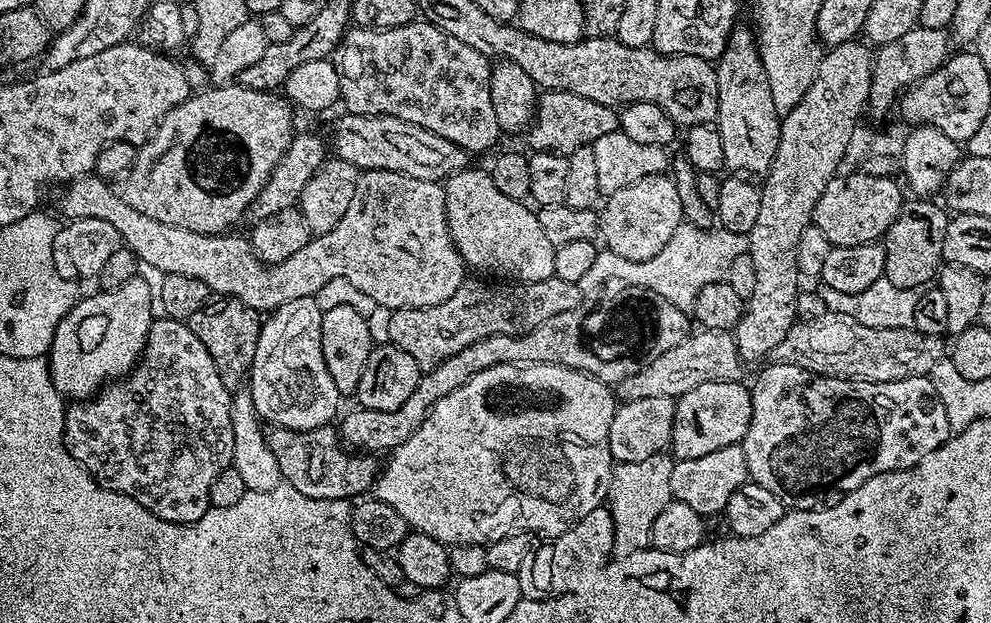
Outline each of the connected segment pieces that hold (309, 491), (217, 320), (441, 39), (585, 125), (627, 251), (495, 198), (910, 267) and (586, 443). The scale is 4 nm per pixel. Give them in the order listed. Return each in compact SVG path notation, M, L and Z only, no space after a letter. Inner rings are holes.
M332 426L296 431L294 438L288 438L286 429L282 432L282 442L270 445L278 462L281 481L294 486L298 494L306 494L322 502L344 502L351 492L360 492L367 484L369 487L370 480L364 477L368 472L367 466L360 460L348 461L342 453L336 452L336 440L338 444L338 432Z
M222 296L210 298L186 321L192 333L206 346L210 358L214 358L214 366L218 370L218 378L222 378L222 386L226 386L229 394L235 393L245 383L246 377L252 371L252 363L256 352L262 347L260 329L262 327L261 313L246 306L238 298Z
M417 18L411 24L398 26L390 30L374 30L373 28L349 27L344 36L336 46L336 51L330 57L333 66L338 70L340 75L340 97L348 108L347 111L353 116L393 116L402 118L406 122L414 122L450 142L454 142L459 148L463 148L469 154L475 152L484 152L487 148L492 148L496 144L496 139L502 136L498 120L494 118L494 102L490 102L490 74L492 73L492 64L489 57L482 55L478 50L471 46L466 46L466 42L458 42L458 38L447 36L446 33L438 26L425 22Z
M545 91L536 101L534 119L527 129L529 149L537 152L549 150L567 154L578 146L591 144L602 134L617 131L618 116L609 105L599 104L569 92Z
M660 175L639 176L634 182L607 193L605 200L608 201L605 202L604 209L599 209L598 212L598 236L599 239L604 239L603 247L605 249L630 261L648 260L656 256L664 248L664 244L670 240L670 236L678 230L686 213L678 198L676 181L671 175Z
M465 170L456 173L443 185L444 206L448 214L448 231L452 233L452 241L460 251L465 265L469 269L481 268L484 272L493 272L493 277L507 278L512 282L538 282L554 276L554 254L556 249L547 241L542 226L538 223L536 212L529 209L523 201L506 198L494 186L491 175L487 171L472 172Z
M932 200L908 201L901 207L894 223L887 229L883 239L884 275L896 287L923 289L928 280L937 275L942 264L942 240L948 225L947 211L943 211Z
M520 364L490 366L490 370L482 370L478 374L474 374L474 378L470 378L470 382L466 382L462 386L458 386L458 390L446 394L446 398L439 400L428 411L428 417L422 422L422 426L418 426L418 430L414 430L414 434L410 434L397 448L391 449L384 473L374 480L374 488L376 484L375 499L394 506L394 510L398 510L398 514L408 523L409 529L440 540L445 546L454 544L487 545L491 541L510 536L514 532L525 534L541 532L544 538L557 536L571 524L579 522L586 514L601 507L602 501L605 499L606 485L612 479L614 467L614 461L608 449L608 435L610 434L610 422L617 407L618 400L613 389L597 376L590 375L589 372L579 372L557 364L549 364L546 368L536 365L535 368L528 368L528 372L520 372ZM488 380L505 380L510 387L525 388L528 392L552 392L553 398L556 399L556 408L528 408L525 412L495 412L494 409L488 408L488 391L492 388L492 384Z

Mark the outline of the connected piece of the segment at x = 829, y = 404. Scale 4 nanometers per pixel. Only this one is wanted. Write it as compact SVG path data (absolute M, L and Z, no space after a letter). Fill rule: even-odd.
M772 362L769 368L764 368L756 376L756 381L751 381L752 413L750 414L750 426L743 438L744 453L746 454L746 466L749 477L755 483L761 484L770 494L774 494L782 501L791 501L791 496L808 496L811 492L828 492L833 488L836 494L843 494L862 486L870 478L874 478L883 472L893 472L899 468L913 468L926 454L938 450L948 441L952 432L950 422L946 422L946 414L938 394L932 388L931 379L927 375L908 376L905 380L891 380L890 382L870 382L869 380L843 380L837 376L817 376L814 372L808 372L797 364L782 364Z

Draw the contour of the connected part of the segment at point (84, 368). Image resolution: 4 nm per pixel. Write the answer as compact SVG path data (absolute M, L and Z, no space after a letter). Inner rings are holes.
M140 274L130 278L130 282L117 292L96 290L85 300L84 297L77 299L64 320L58 322L52 351L46 357L52 381L60 395L79 402L95 393L105 382L131 372L152 329L152 304L154 308L153 285L151 288Z

